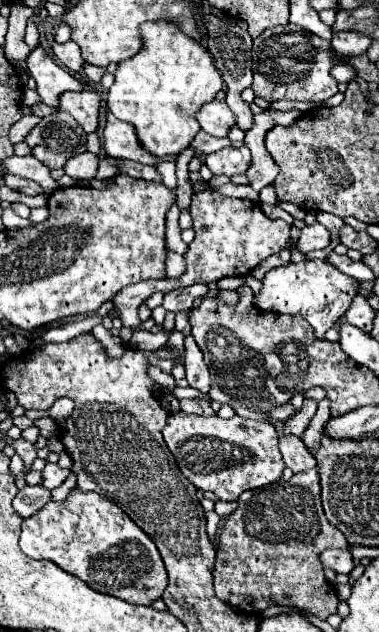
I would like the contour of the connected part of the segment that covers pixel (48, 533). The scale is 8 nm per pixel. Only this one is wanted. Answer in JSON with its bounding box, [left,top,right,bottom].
[19,488,167,606]

